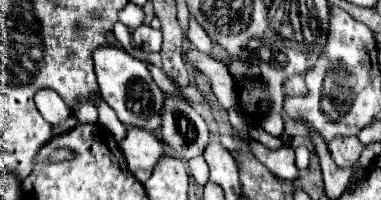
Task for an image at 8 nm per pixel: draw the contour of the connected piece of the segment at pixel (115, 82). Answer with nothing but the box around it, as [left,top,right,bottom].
[93,46,165,132]

